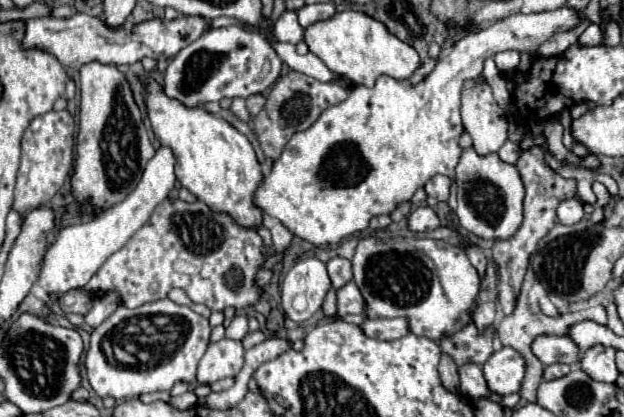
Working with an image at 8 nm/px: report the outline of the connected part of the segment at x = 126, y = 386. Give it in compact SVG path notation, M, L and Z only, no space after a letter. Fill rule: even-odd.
M171 299L151 301L135 309L119 305L117 311L91 333L91 347L85 359L87 379L99 397L113 397L117 401L153 391L171 391L179 381L195 383L197 363L209 345L209 335L209 319ZM117 327L119 333L111 335Z

